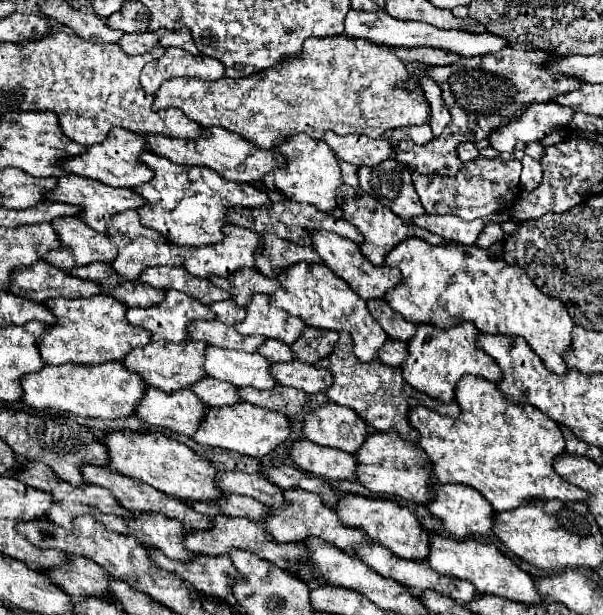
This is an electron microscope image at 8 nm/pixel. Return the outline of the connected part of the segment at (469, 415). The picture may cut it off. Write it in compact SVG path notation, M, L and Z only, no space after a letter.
M463 376L455 388L455 402L461 408L459 418L441 416L425 406L415 406L409 410L409 424L419 432L417 446L423 448L427 460L431 464L431 474L441 484L459 482L479 490L479 494L493 506L495 512L513 510L531 498L541 500L563 500L563 502L577 502L585 500L587 494L577 486L559 478L553 470L553 460L565 452L565 438L559 426L547 418L541 410L531 404L519 404L507 400L493 382L479 378L479 376Z

